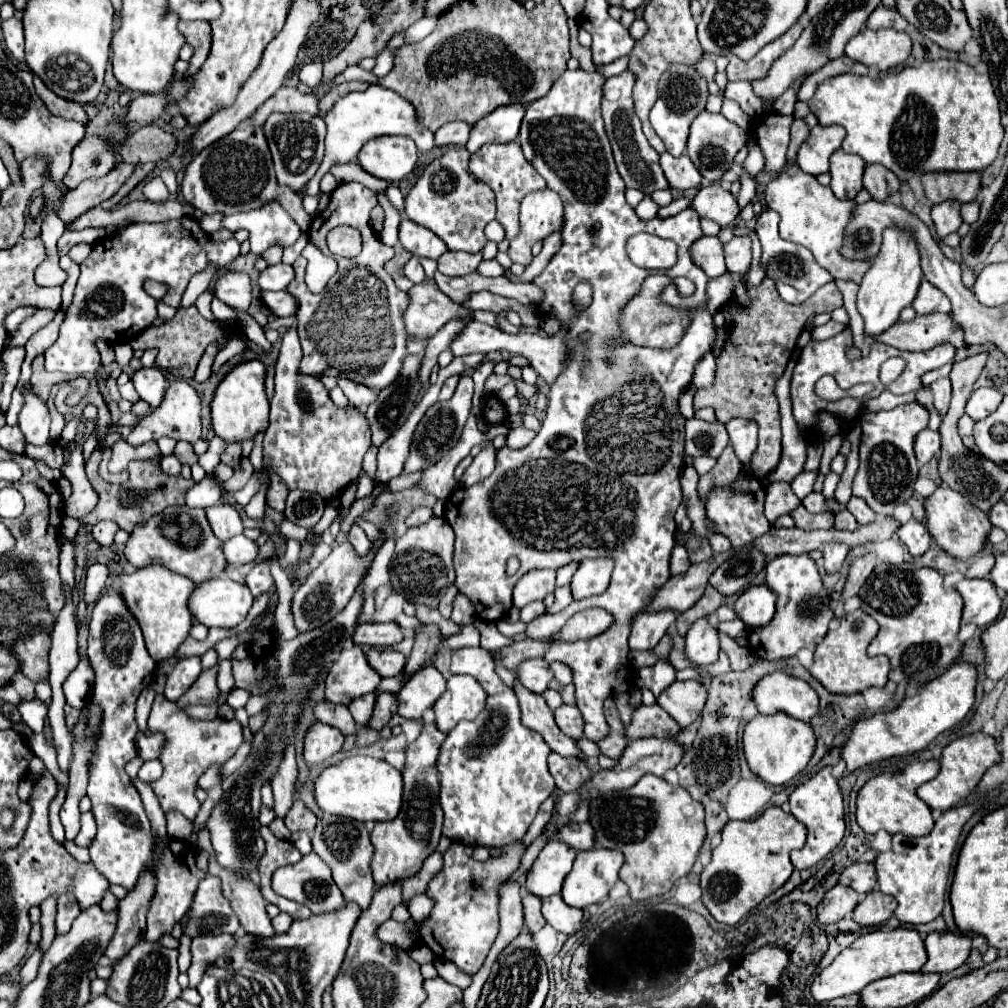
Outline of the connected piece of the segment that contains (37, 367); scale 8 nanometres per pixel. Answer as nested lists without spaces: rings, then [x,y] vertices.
[[[43,355],[35,357],[35,361],[33,361],[33,375],[31,375],[31,387],[35,387],[37,395],[41,395],[47,401],[51,387],[63,381],[67,381],[65,373],[47,373],[45,367],[43,367]]]

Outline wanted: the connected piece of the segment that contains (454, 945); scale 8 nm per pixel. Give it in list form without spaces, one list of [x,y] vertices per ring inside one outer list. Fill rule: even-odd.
[[[543,835],[539,839],[535,839],[527,851],[517,841],[517,843],[503,847],[505,849],[503,857],[487,859],[483,863],[467,857],[465,847],[459,843],[453,843],[445,851],[445,855],[443,855],[445,865],[435,875],[435,879],[431,879],[429,889],[427,889],[427,895],[435,897],[437,903],[435,903],[431,915],[419,923],[421,939],[425,941],[427,947],[431,947],[435,956],[440,955],[440,959],[447,959],[455,963],[461,971],[470,975],[475,974],[481,968],[487,957],[487,951],[493,945],[497,931],[499,931],[497,891],[499,891],[501,883],[519,867],[519,861],[521,861],[521,867],[509,879],[513,879],[513,881],[521,879],[525,875],[525,871],[531,869],[531,863],[537,859],[539,851],[545,845],[547,845],[547,839]]]

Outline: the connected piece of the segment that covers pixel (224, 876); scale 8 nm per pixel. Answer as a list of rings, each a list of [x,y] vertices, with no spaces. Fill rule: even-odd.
[[[209,857],[209,873],[221,879],[223,895],[231,901],[231,909],[235,911],[245,933],[255,937],[273,937],[275,931],[271,927],[271,919],[265,911],[265,899],[259,889],[247,877],[235,877],[231,871],[219,867],[215,857]]]

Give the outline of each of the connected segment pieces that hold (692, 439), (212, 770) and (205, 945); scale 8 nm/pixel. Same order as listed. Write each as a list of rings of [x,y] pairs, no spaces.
[[[689,419],[685,423],[685,451],[691,457],[709,455],[719,457],[729,445],[729,435],[723,423],[707,423],[701,419]]]
[[[215,765],[215,767],[209,767],[207,771],[205,771],[205,775],[199,779],[199,787],[201,789],[209,789],[209,787],[213,787],[213,785],[217,785],[217,783],[221,783],[219,781],[219,769],[221,769],[221,765]]]
[[[229,933],[215,935],[215,937],[213,935],[195,937],[191,941],[193,961],[191,961],[191,967],[187,971],[189,987],[197,987],[203,973],[205,973],[205,967],[215,963],[219,957],[223,957],[233,945],[235,945],[235,935],[229,935]]]

